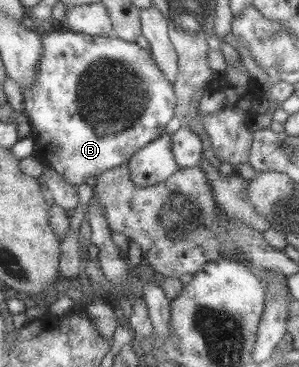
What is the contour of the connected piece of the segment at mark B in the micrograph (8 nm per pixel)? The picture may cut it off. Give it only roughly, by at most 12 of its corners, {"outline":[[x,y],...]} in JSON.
{"outline":[[56,26],[24,111],[69,183],[167,135],[150,49]]}

